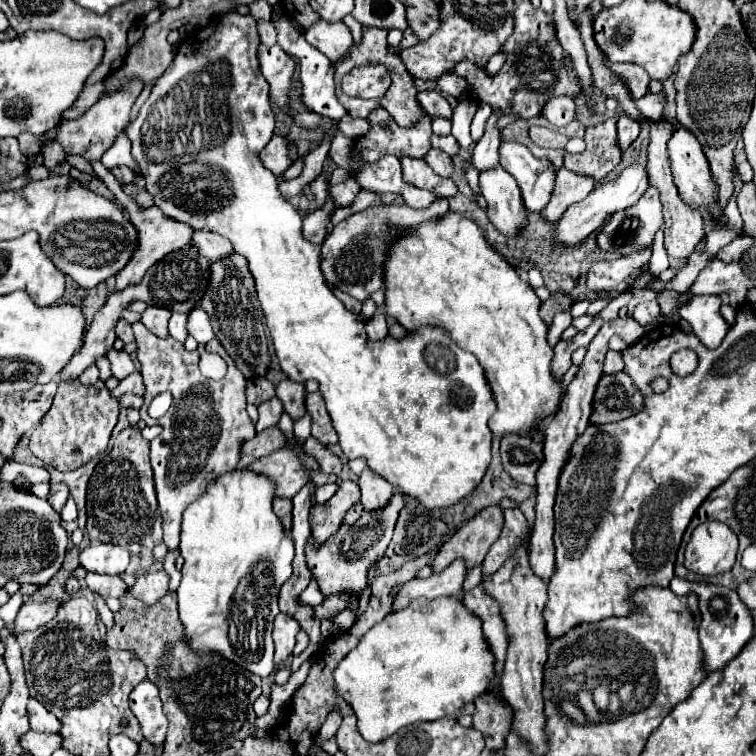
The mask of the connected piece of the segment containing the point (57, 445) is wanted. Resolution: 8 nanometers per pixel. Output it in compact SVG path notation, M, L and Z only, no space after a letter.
M78 379L74 383L60 383L50 411L30 435L30 451L56 471L74 471L108 447L118 411L118 399L110 395L104 381L96 381L94 385L82 385Z

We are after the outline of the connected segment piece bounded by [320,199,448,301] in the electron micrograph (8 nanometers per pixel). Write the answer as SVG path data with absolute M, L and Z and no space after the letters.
M436 199L430 207L426 209L412 209L408 205L378 205L378 207L368 207L360 213L354 213L350 219L340 221L334 225L326 241L322 243L322 275L328 287L340 289L342 293L352 295L358 301L368 299L374 291L378 291L384 281L384 261L388 247L392 245L394 237L398 235L400 227L416 225L426 219L438 219L448 213L448 199Z

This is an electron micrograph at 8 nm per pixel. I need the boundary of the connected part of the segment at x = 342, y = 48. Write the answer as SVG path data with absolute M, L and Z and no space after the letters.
M324 19L316 21L304 31L304 37L310 45L314 45L320 53L324 53L332 63L342 59L348 49L352 47L352 33L344 25L344 21L338 23L326 23Z

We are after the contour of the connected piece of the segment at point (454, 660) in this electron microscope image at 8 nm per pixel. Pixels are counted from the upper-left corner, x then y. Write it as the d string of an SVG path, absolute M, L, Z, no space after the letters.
M440 597L432 601L416 599L406 609L390 613L374 625L334 669L334 687L338 697L354 709L360 735L370 743L380 743L406 725L456 717L456 711L464 703L488 691L494 675L494 657L482 635L482 621L466 611L462 601Z

